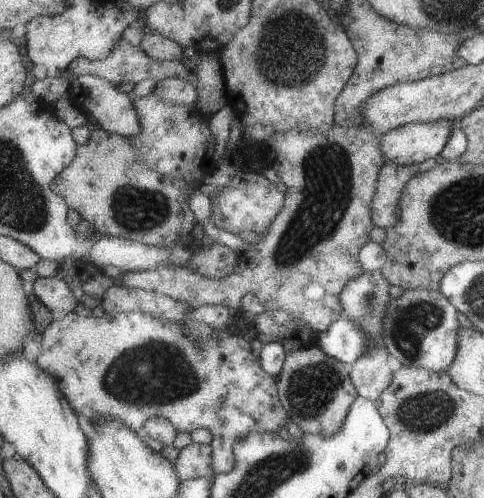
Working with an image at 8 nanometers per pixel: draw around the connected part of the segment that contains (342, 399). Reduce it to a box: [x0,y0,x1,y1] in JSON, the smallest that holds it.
[277,345,359,438]

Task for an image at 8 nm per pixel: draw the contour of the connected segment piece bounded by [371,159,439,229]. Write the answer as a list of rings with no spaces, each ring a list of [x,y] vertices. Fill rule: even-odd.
[[[434,159],[426,160],[421,164],[409,164],[409,166],[397,166],[395,162],[387,161],[379,174],[377,194],[371,202],[373,224],[383,229],[395,226],[401,218],[399,200],[403,196],[405,186],[417,174],[433,170],[437,166],[439,164]]]

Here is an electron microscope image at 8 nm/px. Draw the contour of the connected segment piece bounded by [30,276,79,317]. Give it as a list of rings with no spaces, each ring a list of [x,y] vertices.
[[[39,277],[30,288],[42,303],[52,312],[65,315],[74,312],[77,304],[71,286],[62,277]]]

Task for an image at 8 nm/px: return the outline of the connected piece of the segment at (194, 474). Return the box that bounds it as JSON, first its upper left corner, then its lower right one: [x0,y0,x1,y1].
[176,443,217,480]

